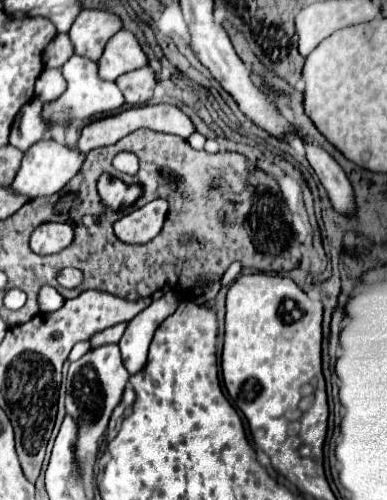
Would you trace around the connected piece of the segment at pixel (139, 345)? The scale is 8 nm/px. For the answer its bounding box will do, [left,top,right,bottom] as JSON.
[119,289,181,375]

